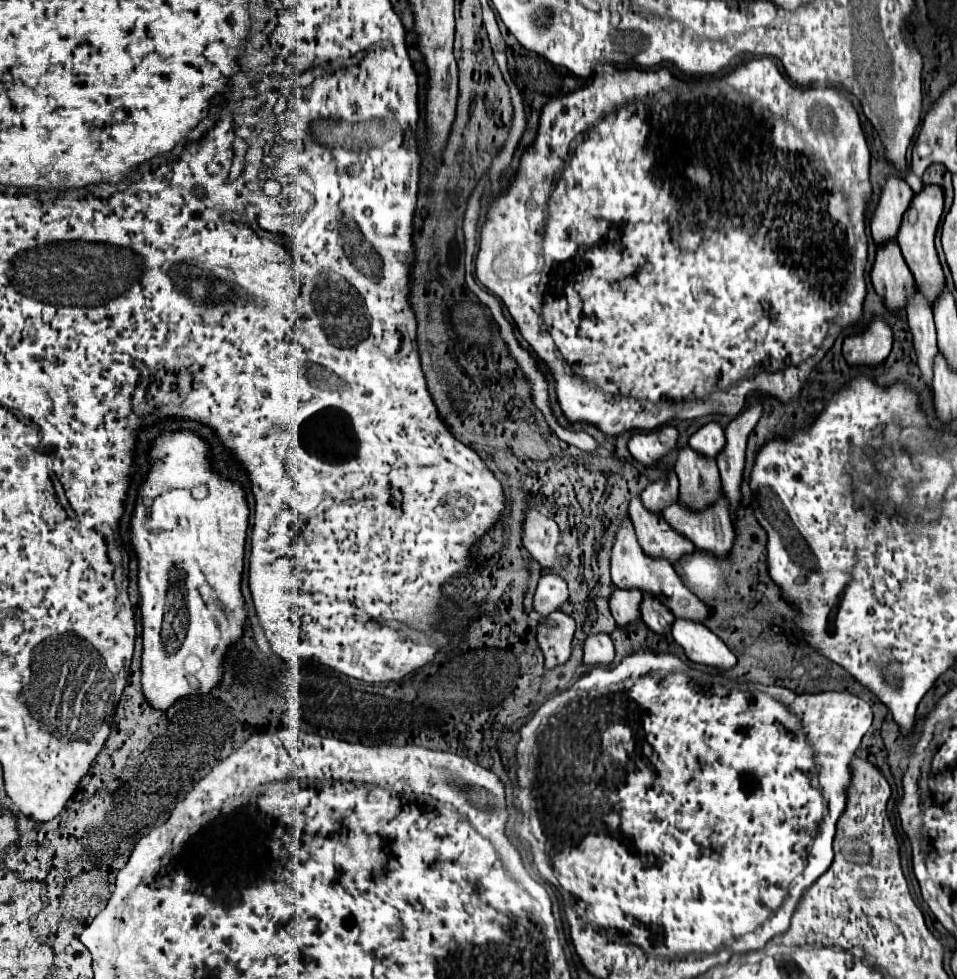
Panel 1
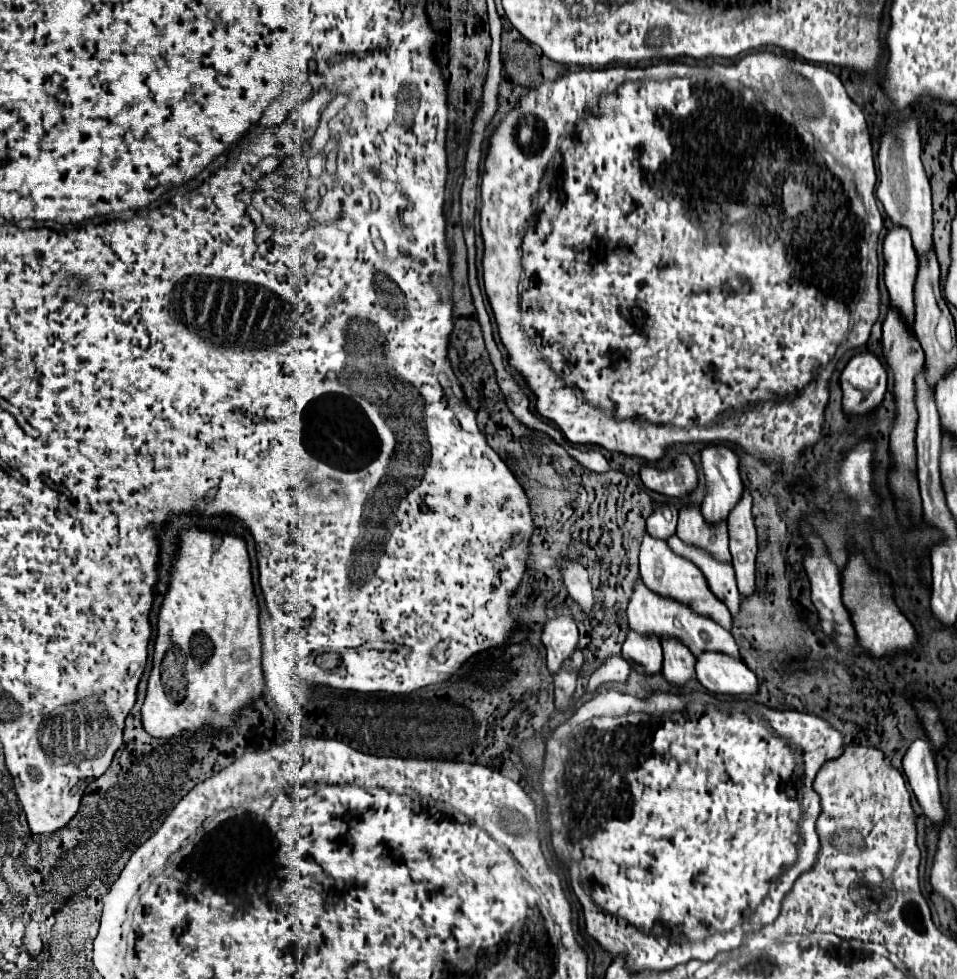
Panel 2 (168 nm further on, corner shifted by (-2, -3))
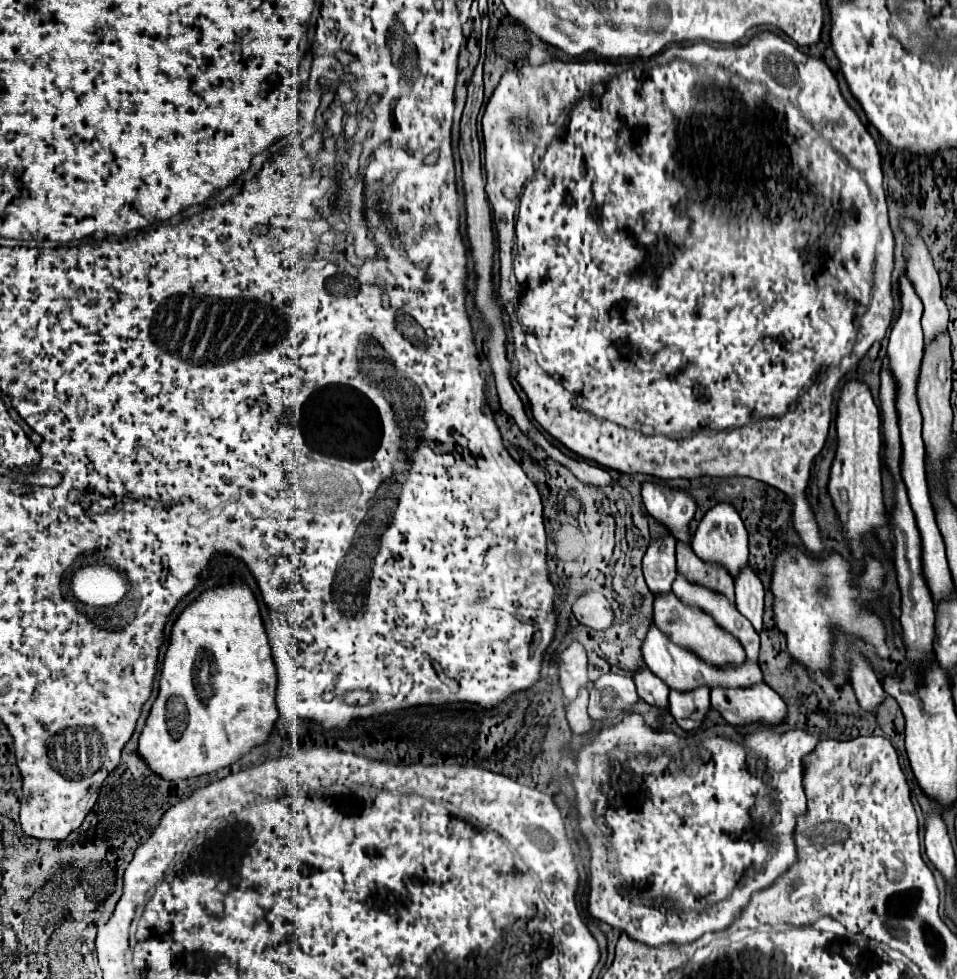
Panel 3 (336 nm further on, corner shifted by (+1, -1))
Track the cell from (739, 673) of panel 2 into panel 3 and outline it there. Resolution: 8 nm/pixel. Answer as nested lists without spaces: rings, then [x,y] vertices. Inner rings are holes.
[[[766,684],[740,690],[714,688],[710,696],[712,708],[716,708],[732,726],[776,726],[786,718],[788,712],[784,700]]]

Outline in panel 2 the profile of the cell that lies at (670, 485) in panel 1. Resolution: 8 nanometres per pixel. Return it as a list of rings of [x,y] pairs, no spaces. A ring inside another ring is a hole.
[[[657,504],[655,510],[651,512],[651,516],[647,518],[647,532],[655,534],[655,538],[667,540],[675,532],[675,526],[677,526],[677,512],[673,514],[671,520],[667,520],[661,512],[661,504]]]

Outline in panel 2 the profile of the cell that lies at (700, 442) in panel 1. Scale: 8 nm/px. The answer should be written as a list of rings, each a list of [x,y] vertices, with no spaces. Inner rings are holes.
[[[709,444],[701,450],[701,468],[705,476],[705,498],[701,512],[709,522],[725,520],[741,498],[739,460],[725,444]]]

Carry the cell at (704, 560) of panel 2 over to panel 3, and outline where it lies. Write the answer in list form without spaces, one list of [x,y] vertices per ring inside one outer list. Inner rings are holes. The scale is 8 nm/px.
[[[678,574],[676,584],[672,586],[672,592],[684,604],[700,608],[702,612],[712,616],[720,628],[724,628],[728,634],[738,638],[738,642],[746,650],[746,660],[758,664],[760,636],[754,632],[752,624],[732,604],[728,604],[728,600],[724,600],[724,596],[720,596],[718,592],[712,592],[704,586],[690,584],[682,574]]]

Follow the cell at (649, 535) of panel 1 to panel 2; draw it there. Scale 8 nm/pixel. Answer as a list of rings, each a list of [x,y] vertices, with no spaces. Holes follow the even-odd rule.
[[[651,534],[643,536],[639,552],[639,570],[643,582],[647,582],[647,586],[651,586],[653,590],[659,590],[659,594],[671,594],[681,602],[691,602],[697,610],[703,610],[703,614],[711,614],[711,618],[715,618],[715,622],[719,622],[725,630],[731,630],[731,614],[727,606],[709,590],[703,572],[691,560],[675,554],[665,540],[653,538]]]

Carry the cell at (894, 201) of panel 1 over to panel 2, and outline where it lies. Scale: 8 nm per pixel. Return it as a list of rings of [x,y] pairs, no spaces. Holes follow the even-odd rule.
[[[891,226],[883,238],[885,286],[893,306],[909,320],[913,310],[913,284],[917,274],[917,256],[911,244],[911,234],[905,226]]]

